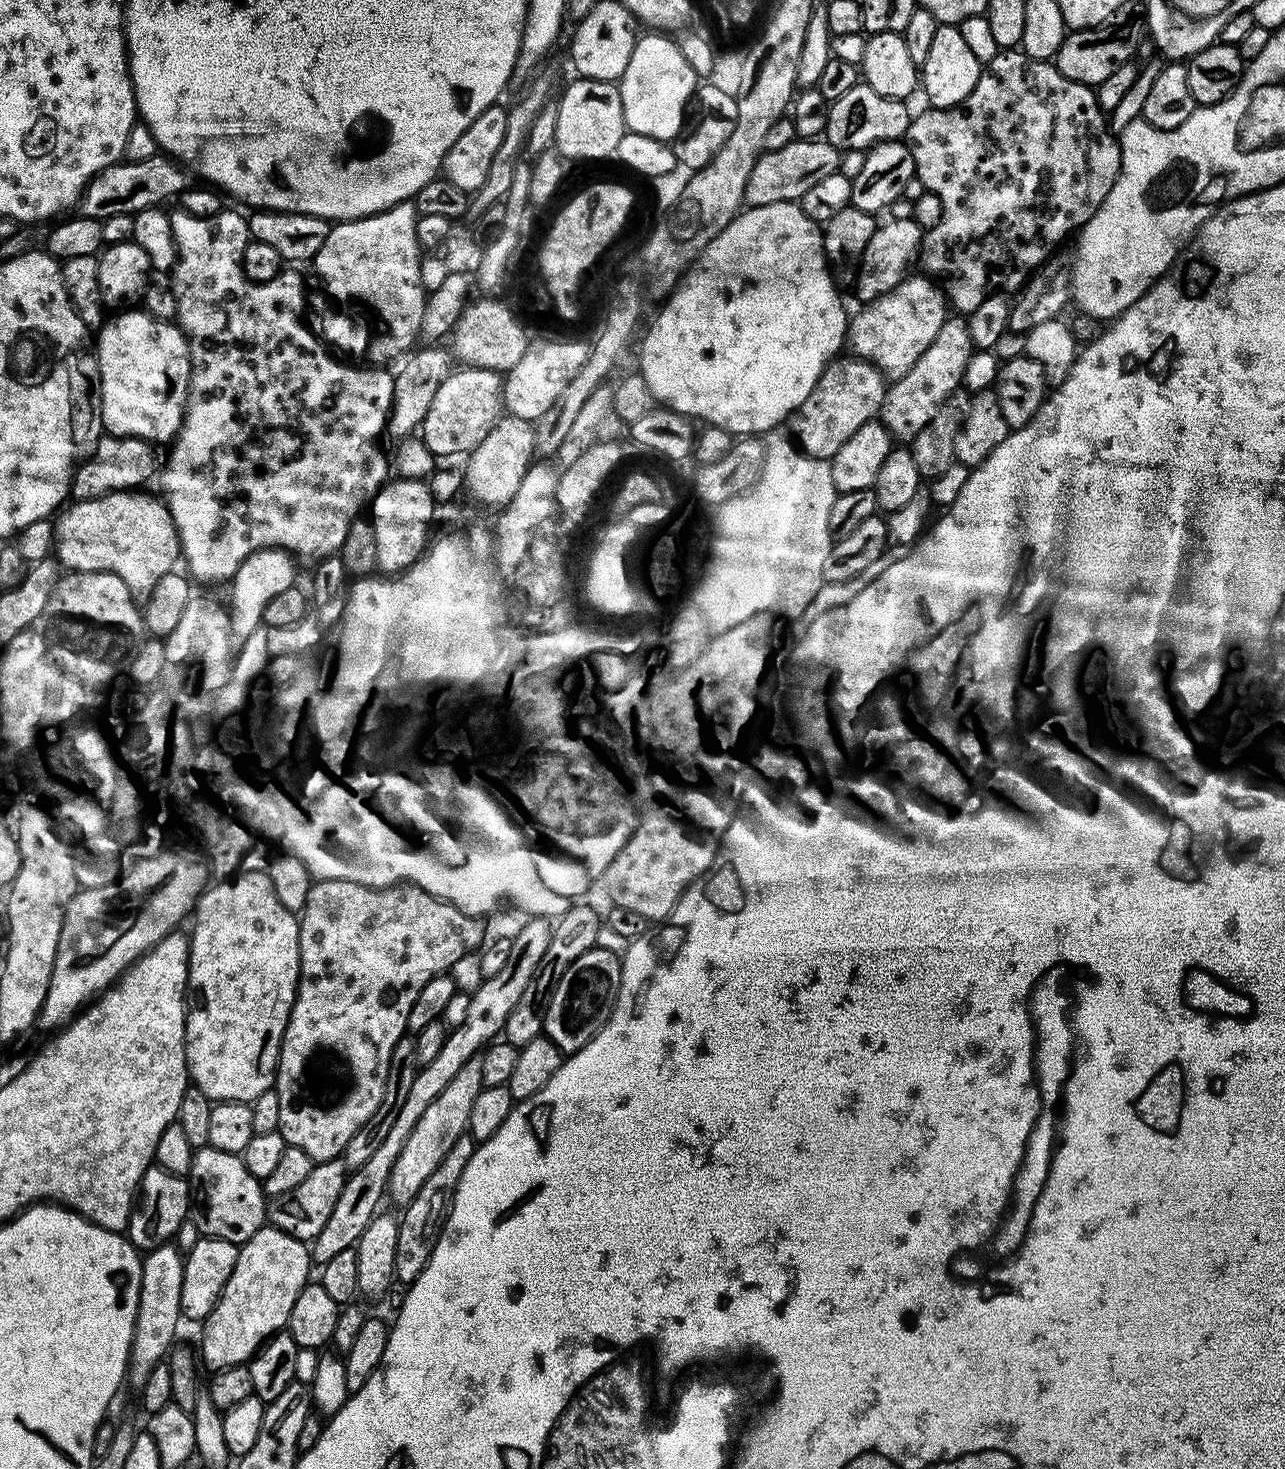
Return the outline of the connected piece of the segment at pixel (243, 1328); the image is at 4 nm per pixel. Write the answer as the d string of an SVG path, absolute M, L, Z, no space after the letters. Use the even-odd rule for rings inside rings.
M271 1226L260 1228L245 1244L239 1245L239 1249L234 1274L230 1274L230 1282L226 1282L214 1310L202 1324L204 1337L198 1352L212 1370L247 1364L265 1340L287 1329L294 1298L302 1294L310 1282L308 1271L314 1268L312 1253L305 1241Z

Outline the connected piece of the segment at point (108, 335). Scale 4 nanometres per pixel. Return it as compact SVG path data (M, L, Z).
M132 310L121 311L124 313L122 313L121 316L114 317L113 320L111 317L111 319L109 319L107 323L105 323L103 327L99 329L98 335L100 335L100 337L98 337L97 340L95 337L94 340L94 355L96 358L96 371L98 373L98 387L100 389L100 417L102 418L102 422L104 423L104 432L114 436L137 436L138 438L142 438L143 440L150 440L153 442L161 442L160 440L171 441L173 437L175 437L176 431L180 428L181 422L183 422L184 420L184 405L188 403L188 383L190 382L190 378L192 377L192 350L190 347L190 341L175 323L166 320L155 320L154 317L148 315L148 313L143 310L137 310L137 312L128 311Z

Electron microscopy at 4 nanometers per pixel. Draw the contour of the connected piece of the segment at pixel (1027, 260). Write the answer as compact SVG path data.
M1002 50L981 71L974 90L961 104L953 108L925 107L925 112L920 112L911 117L908 125L906 143L912 151L914 166L916 167L915 179L920 180L920 188L925 192L932 192L938 202L942 202L942 218L938 226L927 229L924 234L924 245L920 247L919 267L931 279L940 285L945 297L953 309L960 314L973 312L986 298L1000 294L1012 294L1012 291L1023 289L1033 279L1034 274L1052 256L1052 251L1067 238L1088 223L1088 219L1106 202L1106 194L1114 186L1120 173L1120 145L1117 137L1109 129L1106 113L1101 110L1095 91L1087 84L1079 84L1066 78L1056 69L1055 63L1047 60L1030 58L1022 50Z

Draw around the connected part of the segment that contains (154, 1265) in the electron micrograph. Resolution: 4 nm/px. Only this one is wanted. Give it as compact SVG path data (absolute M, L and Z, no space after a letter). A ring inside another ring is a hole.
M169 1242L147 1253L142 1260L142 1282L138 1298L138 1314L128 1351L127 1383L140 1390L147 1380L153 1379L156 1367L177 1343L176 1331L182 1325L182 1274L184 1256L175 1243Z

